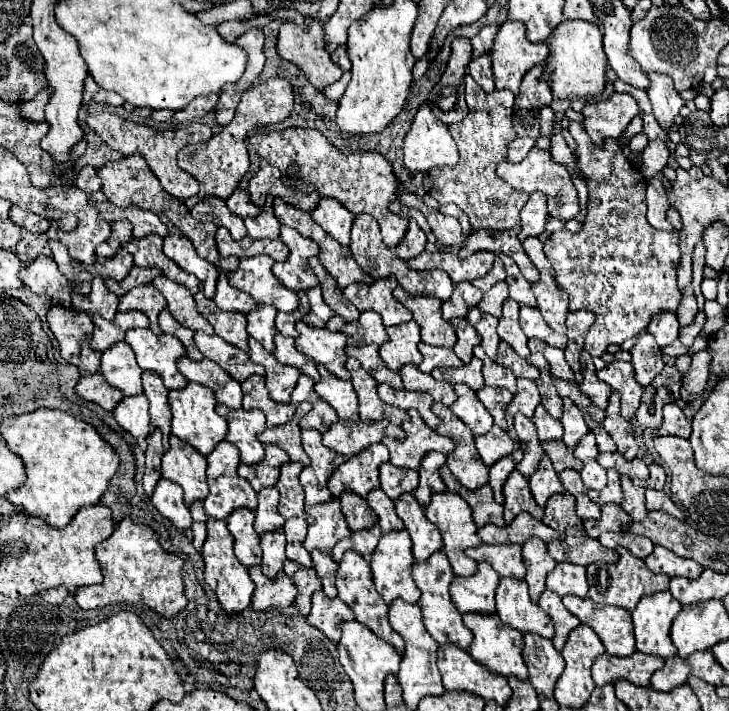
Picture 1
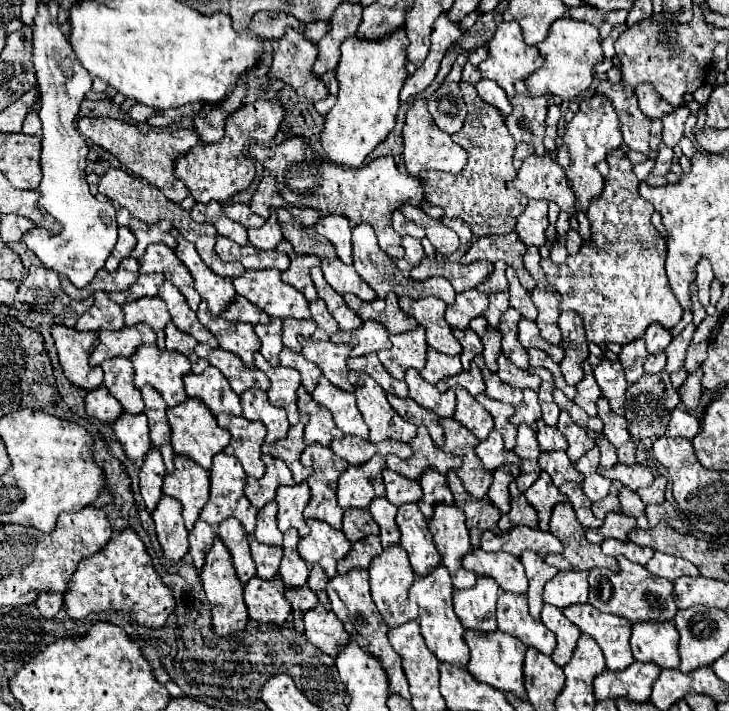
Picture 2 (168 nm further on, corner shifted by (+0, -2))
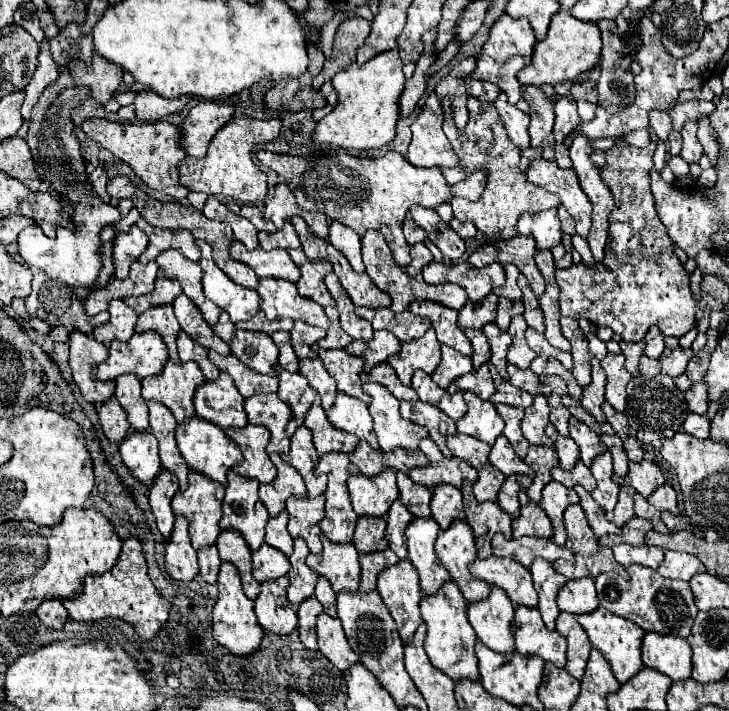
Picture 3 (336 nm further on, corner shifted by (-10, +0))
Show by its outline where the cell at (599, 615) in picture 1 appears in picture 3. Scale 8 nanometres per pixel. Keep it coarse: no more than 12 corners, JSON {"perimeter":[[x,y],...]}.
{"perimeter":[[602,607],[576,617],[622,685],[642,667],[644,629]]}

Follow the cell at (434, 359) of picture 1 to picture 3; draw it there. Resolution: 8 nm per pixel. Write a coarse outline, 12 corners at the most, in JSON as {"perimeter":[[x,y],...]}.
{"perimeter":[[442,347],[442,361],[432,375],[446,389],[456,377],[472,371],[470,357]]}

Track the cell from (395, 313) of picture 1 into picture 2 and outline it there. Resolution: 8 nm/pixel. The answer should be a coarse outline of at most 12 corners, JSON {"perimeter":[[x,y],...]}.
{"perimeter":[[392,293],[386,299],[344,301],[360,319],[380,321],[388,333],[406,333],[418,323],[398,307]]}

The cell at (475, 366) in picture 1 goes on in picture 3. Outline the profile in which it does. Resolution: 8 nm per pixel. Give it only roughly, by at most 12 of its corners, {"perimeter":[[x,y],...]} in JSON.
{"perimeter":[[488,365],[456,379],[460,391],[472,391],[482,399],[494,395]]}

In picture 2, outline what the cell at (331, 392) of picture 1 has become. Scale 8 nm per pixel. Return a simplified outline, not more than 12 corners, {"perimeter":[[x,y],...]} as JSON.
{"perimeter":[[320,377],[314,401],[348,435],[368,439],[354,393]]}

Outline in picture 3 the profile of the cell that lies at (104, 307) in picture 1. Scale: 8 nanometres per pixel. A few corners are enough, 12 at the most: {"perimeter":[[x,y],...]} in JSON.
{"perimeter":[[116,299],[108,307],[110,323],[92,337],[100,343],[128,341],[138,313]]}

